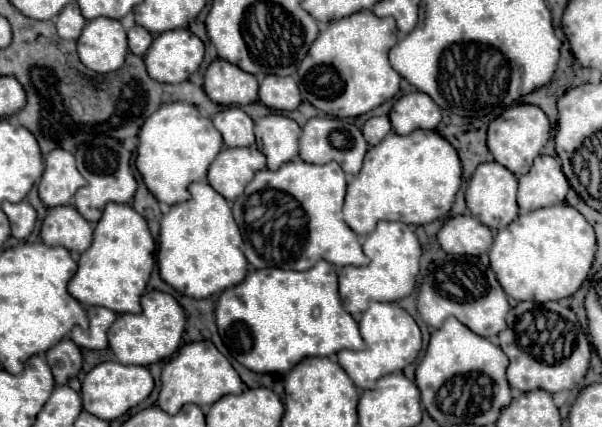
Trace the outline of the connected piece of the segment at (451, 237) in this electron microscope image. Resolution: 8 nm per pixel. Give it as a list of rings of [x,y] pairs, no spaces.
[[[458,215],[438,231],[438,243],[448,255],[482,255],[492,245],[492,231],[472,215]]]

